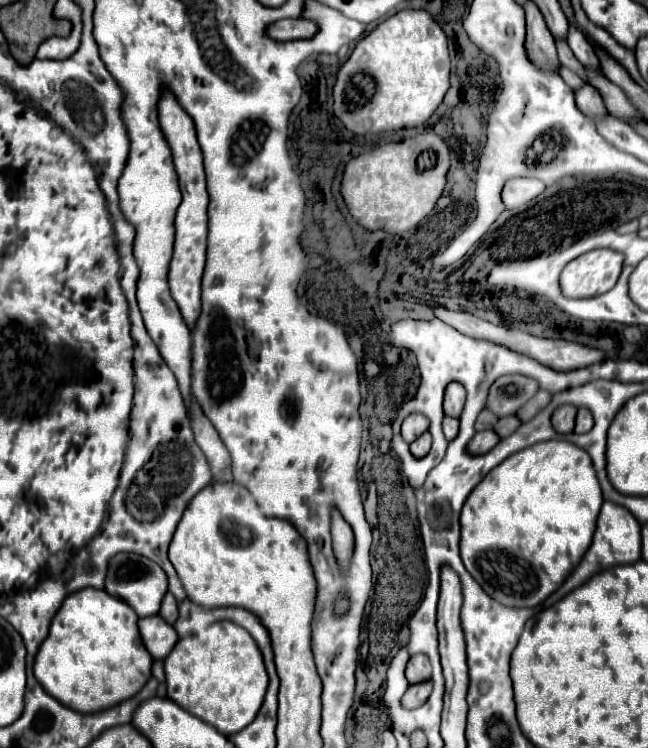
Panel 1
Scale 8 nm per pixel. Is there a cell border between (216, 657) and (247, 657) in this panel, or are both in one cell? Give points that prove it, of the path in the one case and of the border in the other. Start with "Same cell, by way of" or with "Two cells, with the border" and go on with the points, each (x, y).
Same cell, by way of (232, 660)

